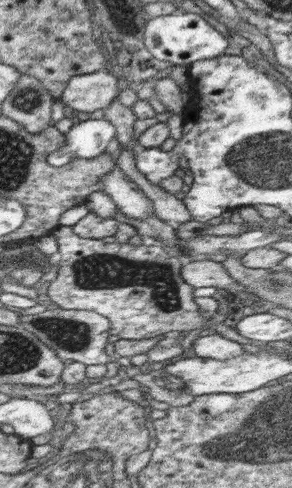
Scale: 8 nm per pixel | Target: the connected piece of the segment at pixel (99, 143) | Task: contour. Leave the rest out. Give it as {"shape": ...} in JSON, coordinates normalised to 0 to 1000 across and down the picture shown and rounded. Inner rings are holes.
{"shape":[[[363,242],[301,244],[253,254],[219,281],[219,297],[164,318],[164,336],[185,342],[233,336],[247,324],[322,326],[366,309],[370,295],[394,281],[394,260]]]}

